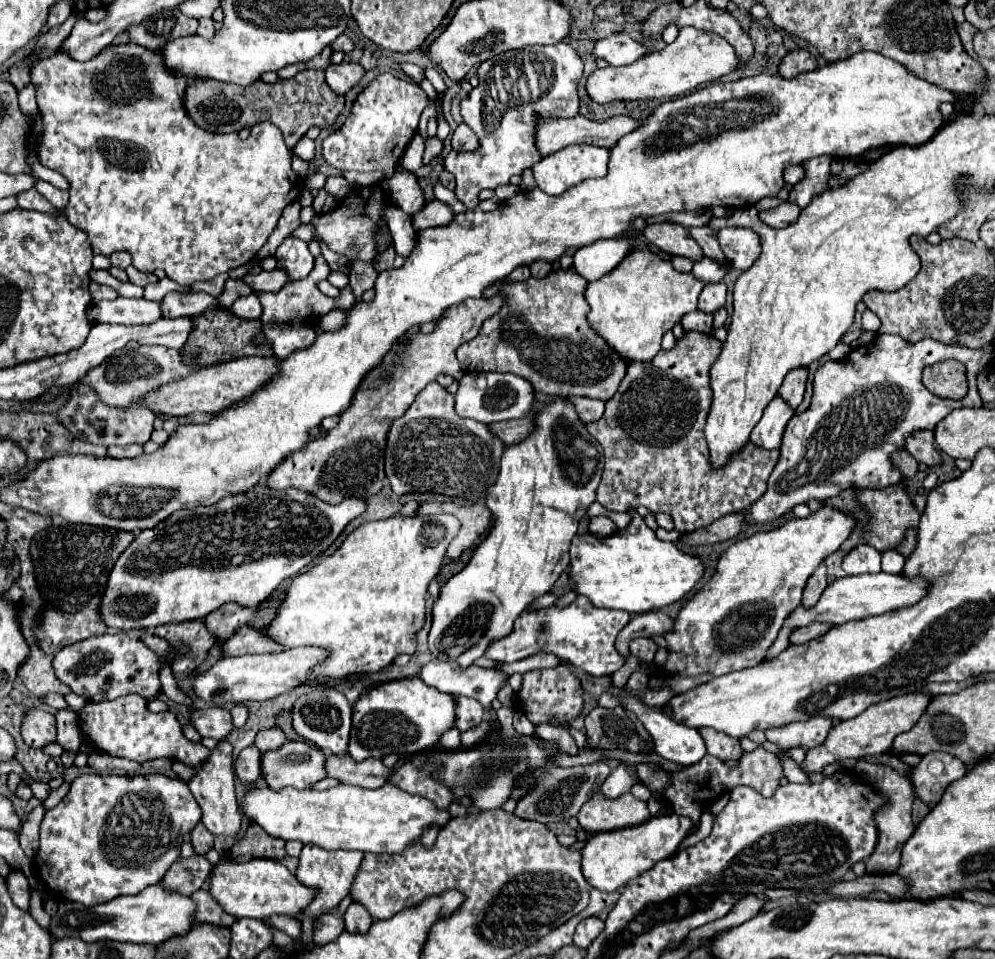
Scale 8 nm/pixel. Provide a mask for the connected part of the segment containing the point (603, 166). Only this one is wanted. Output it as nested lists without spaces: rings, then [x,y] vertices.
[[[568,146],[544,156],[532,166],[542,192],[558,196],[586,178],[602,178],[608,170],[610,152],[600,146]]]

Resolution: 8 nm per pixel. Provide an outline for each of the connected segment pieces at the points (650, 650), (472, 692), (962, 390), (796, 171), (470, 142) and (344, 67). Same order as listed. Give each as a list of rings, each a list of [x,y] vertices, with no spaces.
[[[648,638],[632,640],[632,644],[630,644],[630,652],[632,652],[634,656],[638,656],[638,658],[646,660],[646,662],[652,662],[652,660],[654,660],[656,650],[658,650],[656,642],[652,642],[652,640],[648,640]]]
[[[440,660],[428,662],[422,668],[420,678],[440,692],[448,692],[452,696],[470,696],[484,708],[490,708],[500,688],[504,688],[508,682],[508,674],[496,668],[480,668],[472,664],[472,668],[462,670],[458,664]]]
[[[942,362],[924,370],[924,386],[942,398],[964,398],[968,392],[968,382],[964,368],[958,362]]]
[[[788,166],[784,170],[784,182],[790,184],[790,186],[794,186],[796,182],[800,182],[802,176],[804,176],[804,168],[800,168],[800,166]]]
[[[460,124],[450,138],[452,138],[452,150],[456,152],[476,152],[478,148],[476,134],[466,124]]]
[[[342,62],[342,64],[330,64],[326,68],[326,80],[330,88],[334,88],[338,94],[350,92],[362,78],[366,70],[360,64],[352,62]]]

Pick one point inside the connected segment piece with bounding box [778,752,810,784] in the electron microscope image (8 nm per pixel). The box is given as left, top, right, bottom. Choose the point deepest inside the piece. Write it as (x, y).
(792, 771)

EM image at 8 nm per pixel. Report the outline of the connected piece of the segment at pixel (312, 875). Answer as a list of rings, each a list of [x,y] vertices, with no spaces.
[[[306,844],[302,848],[302,854],[300,854],[300,864],[298,864],[298,872],[296,872],[296,878],[310,886],[310,888],[318,888],[318,894],[316,898],[312,900],[310,908],[304,910],[306,916],[320,916],[332,908],[336,908],[340,904],[340,900],[344,896],[348,896],[350,892],[350,886],[352,886],[352,880],[356,878],[360,866],[362,866],[362,860],[364,860],[364,852],[348,852],[348,850],[324,850],[316,844]]]

